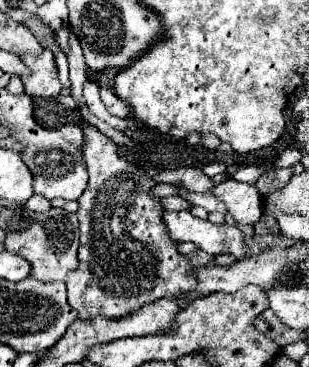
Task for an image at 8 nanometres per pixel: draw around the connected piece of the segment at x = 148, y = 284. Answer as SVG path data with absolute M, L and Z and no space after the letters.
M81 120L83 130L83 160L87 166L89 182L79 202L79 230L81 230L81 246L79 246L79 266L77 270L67 274L67 300L79 312L79 320L89 322L97 316L119 320L125 318L145 304L157 302L161 298L173 298L175 302L185 300L185 296L197 288L199 280L193 274L193 264L187 256L177 252L175 242L167 232L167 224L163 220L163 206L157 196L151 194L155 180L145 174L137 164L125 162L117 154L117 146L111 138L107 138L99 128Z

